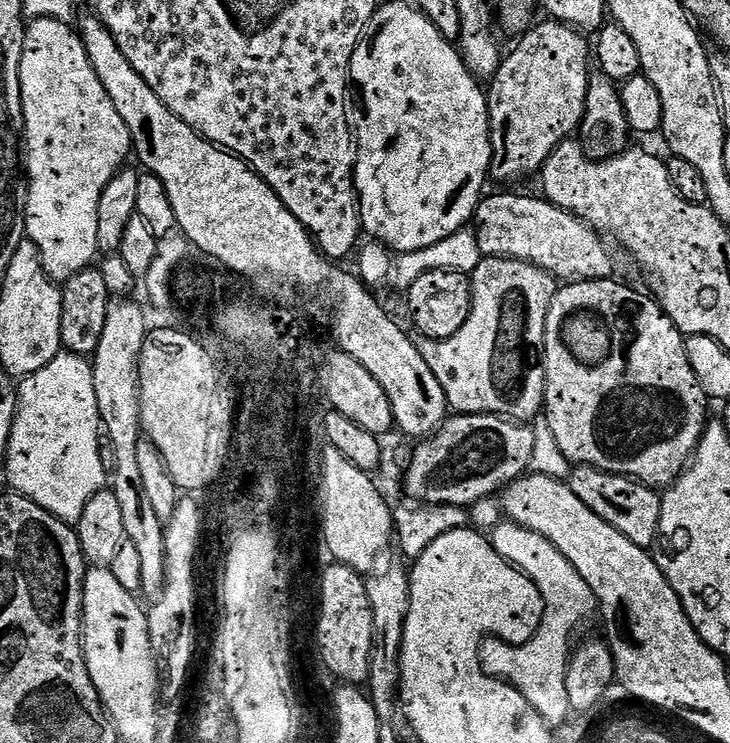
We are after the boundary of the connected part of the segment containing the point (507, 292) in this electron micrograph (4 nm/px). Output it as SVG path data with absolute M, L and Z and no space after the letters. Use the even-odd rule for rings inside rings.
M493 256L481 259L470 279L472 309L466 326L445 340L413 335L414 346L438 378L453 413L535 421L544 406L544 335L558 281L533 264Z

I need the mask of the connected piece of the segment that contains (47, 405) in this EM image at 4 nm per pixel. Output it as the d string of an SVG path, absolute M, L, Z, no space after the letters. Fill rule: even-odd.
M61 350L42 370L23 377L18 384L18 407L8 439L6 470L8 488L20 496L29 496L34 503L54 514L62 522L75 526L86 510L86 502L94 494L105 491L106 471L102 468L100 441L102 425L98 410L98 394L94 394L92 360Z

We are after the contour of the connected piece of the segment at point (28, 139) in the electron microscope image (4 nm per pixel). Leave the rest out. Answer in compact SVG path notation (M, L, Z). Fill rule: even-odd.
M38 16L29 19L24 30L20 63L20 93L24 115L22 148L26 153L24 231L27 239L38 246L46 274L57 282L70 279L97 259L98 202L102 202L102 190L106 190L117 172L129 163L134 152L130 130L126 122L122 122L122 114L114 110L114 102L110 102L106 86L98 82L98 74L94 74L94 66L90 66L81 33L77 29L75 32L72 26L71 23L54 18Z

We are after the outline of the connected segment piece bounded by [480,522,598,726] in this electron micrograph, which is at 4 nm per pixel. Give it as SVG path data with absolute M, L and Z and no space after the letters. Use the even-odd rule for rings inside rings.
M501 522L492 529L490 539L494 550L502 554L515 568L525 572L536 583L544 599L544 617L538 630L525 644L508 644L505 640L489 638L480 646L480 666L487 676L495 676L506 684L513 684L526 702L534 706L545 724L555 726L567 721L570 716L566 698L566 674L568 658L574 651L572 635L583 620L588 620L597 611L598 605L586 578L570 566L552 543L542 534L511 522Z

